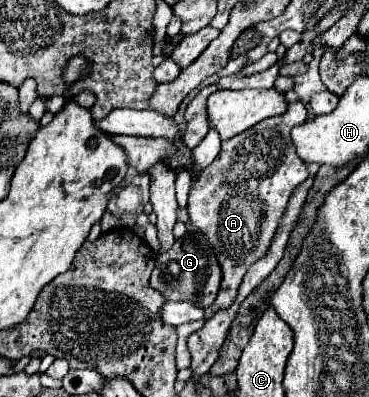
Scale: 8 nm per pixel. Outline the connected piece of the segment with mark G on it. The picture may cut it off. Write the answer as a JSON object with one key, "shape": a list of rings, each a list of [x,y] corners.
{"shape":[[[188,231],[182,239],[174,243],[174,247],[166,253],[158,255],[156,269],[152,271],[150,285],[160,291],[166,299],[172,301],[192,301],[202,309],[208,309],[220,289],[220,265],[216,259],[216,253],[212,251],[212,245],[200,231]]]}

